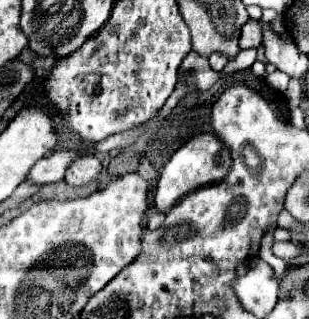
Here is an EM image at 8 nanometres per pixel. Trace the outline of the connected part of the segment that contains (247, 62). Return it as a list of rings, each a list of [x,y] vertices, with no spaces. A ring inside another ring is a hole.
[[[241,49],[239,55],[225,65],[223,73],[235,73],[235,71],[241,71],[241,69],[251,69],[251,65],[255,61],[255,55],[257,55],[255,49]]]

